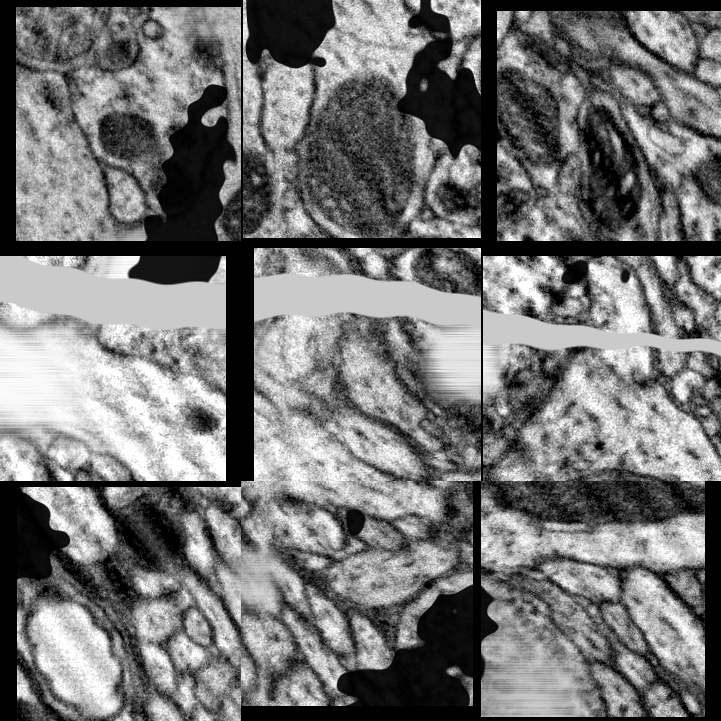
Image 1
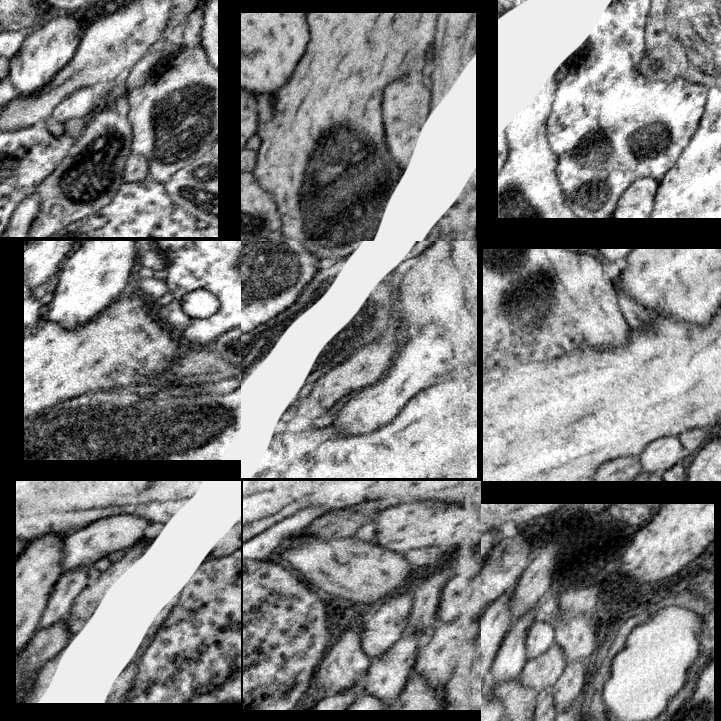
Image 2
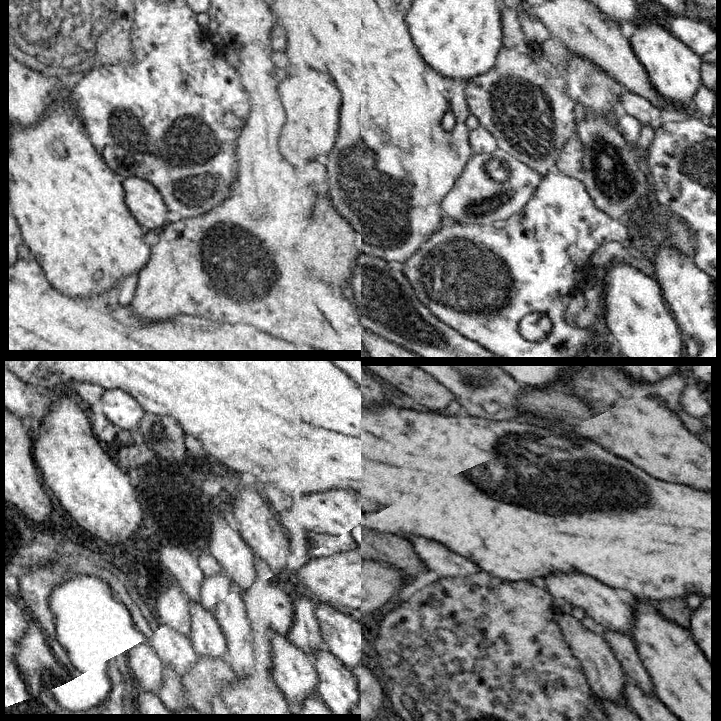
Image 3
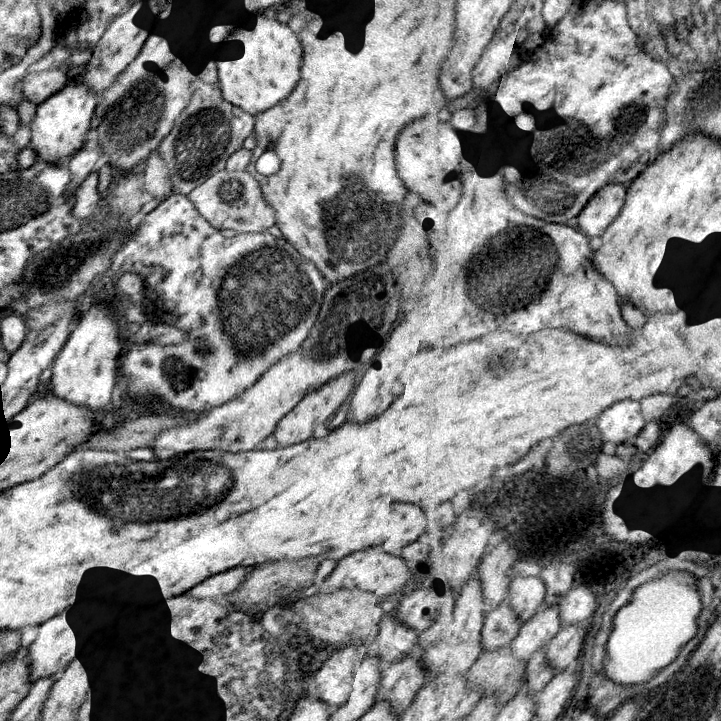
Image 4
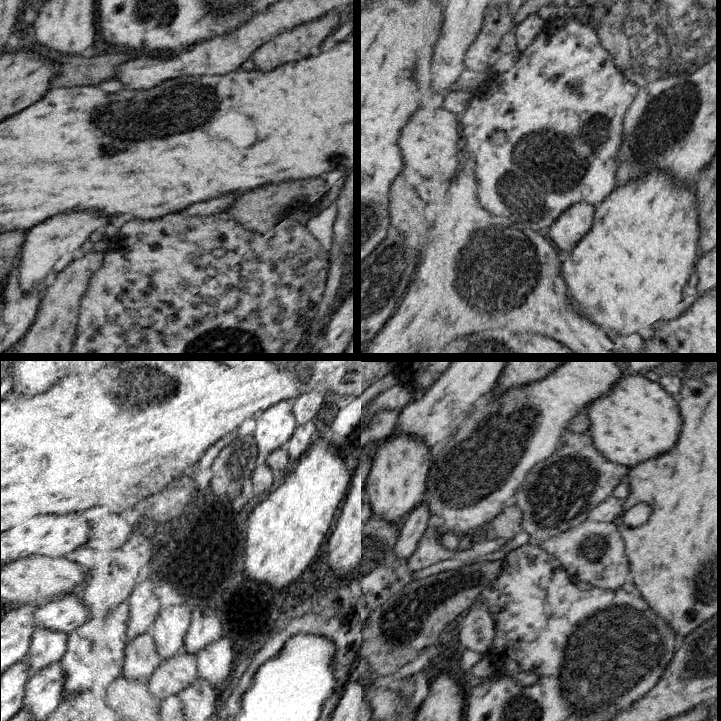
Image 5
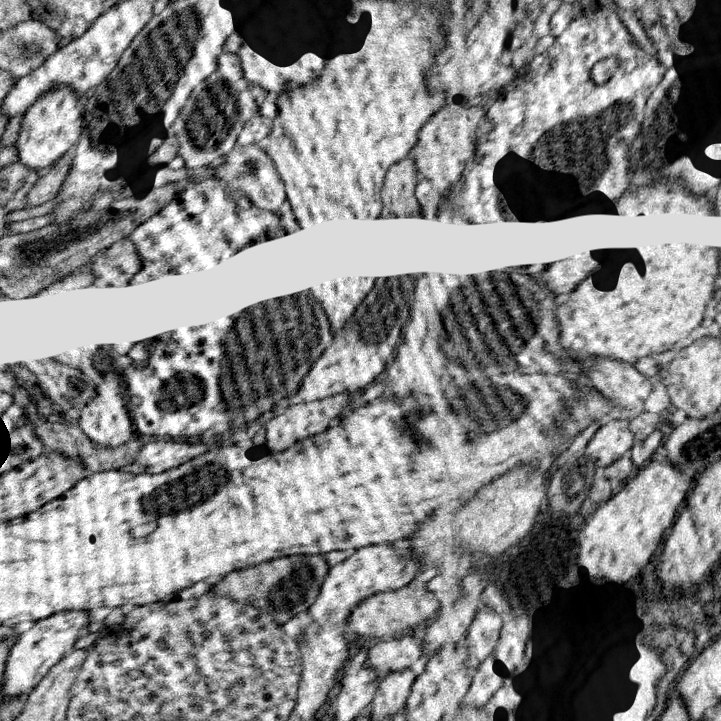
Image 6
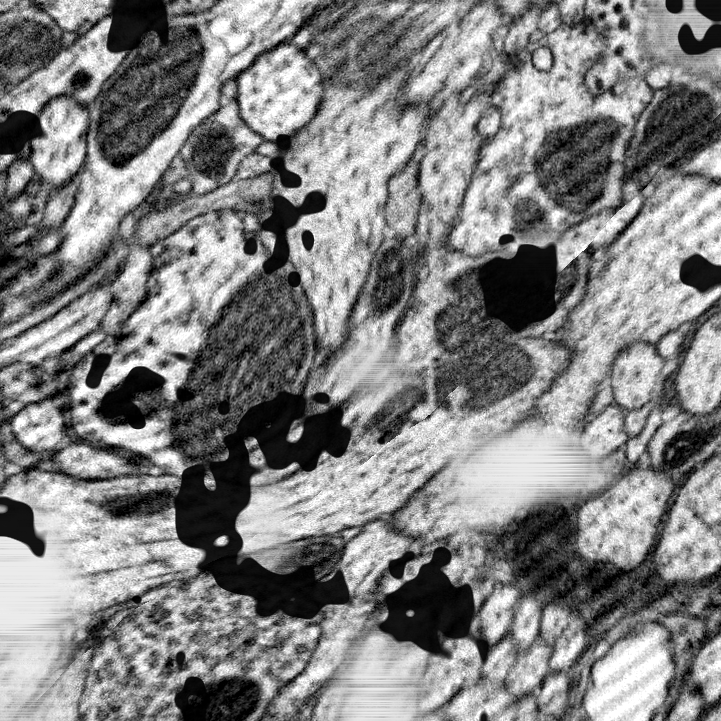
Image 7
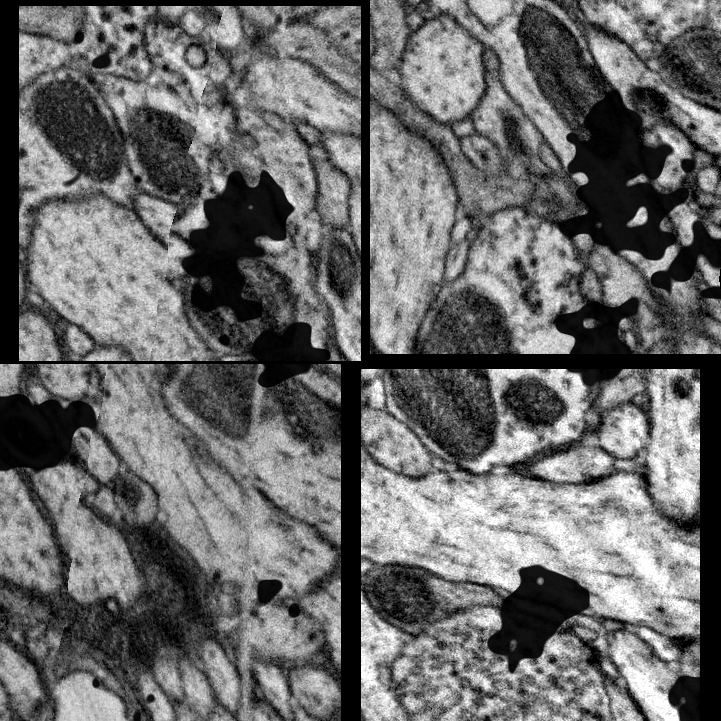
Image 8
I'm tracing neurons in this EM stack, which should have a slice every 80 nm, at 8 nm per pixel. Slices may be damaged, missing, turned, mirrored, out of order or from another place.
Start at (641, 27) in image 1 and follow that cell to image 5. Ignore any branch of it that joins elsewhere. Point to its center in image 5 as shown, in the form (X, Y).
(397, 479)

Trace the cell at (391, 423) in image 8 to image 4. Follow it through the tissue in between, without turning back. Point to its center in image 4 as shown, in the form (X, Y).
(301, 422)

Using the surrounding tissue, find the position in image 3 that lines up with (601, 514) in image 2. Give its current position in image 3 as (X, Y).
(161, 456)

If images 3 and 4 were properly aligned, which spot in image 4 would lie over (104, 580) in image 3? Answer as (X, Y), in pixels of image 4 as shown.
(653, 567)

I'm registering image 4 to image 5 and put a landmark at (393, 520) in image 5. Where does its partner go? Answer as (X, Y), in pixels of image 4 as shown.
(55, 174)

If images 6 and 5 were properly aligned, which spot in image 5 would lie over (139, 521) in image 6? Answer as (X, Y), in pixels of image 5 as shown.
(112, 138)

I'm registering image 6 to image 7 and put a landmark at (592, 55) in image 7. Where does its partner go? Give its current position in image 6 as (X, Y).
(601, 45)

